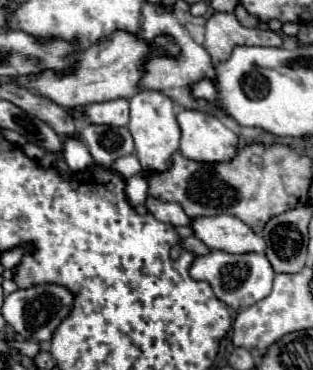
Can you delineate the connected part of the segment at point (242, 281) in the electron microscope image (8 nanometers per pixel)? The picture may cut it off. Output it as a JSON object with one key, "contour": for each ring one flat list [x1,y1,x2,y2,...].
{"contour":[[210,251,208,255,196,257,196,261,190,267,190,275,198,281,208,281,216,293,218,299,222,299,228,307,234,309,246,309,260,301,262,297,270,295,272,281,274,281,274,269,270,261,266,261,266,255,260,253,244,253,244,255,230,255,224,251]]}

